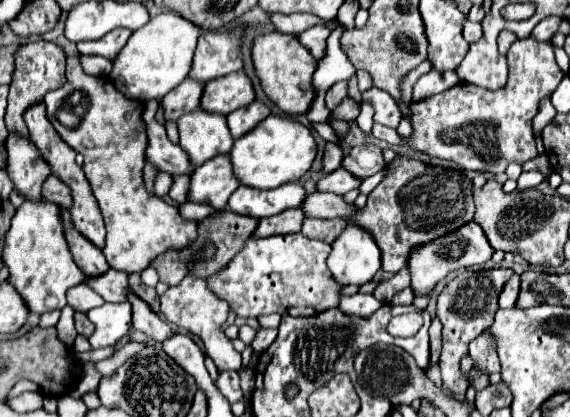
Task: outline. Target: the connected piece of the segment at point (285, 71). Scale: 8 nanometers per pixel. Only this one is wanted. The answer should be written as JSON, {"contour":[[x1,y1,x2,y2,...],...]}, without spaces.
{"contour":[[281,32,257,36,251,46,251,58,261,88,275,106,279,106,289,116,305,114,309,110,309,104,313,100,311,76,317,70,317,62,313,60,311,52,307,52,307,48,297,42,295,36]]}

